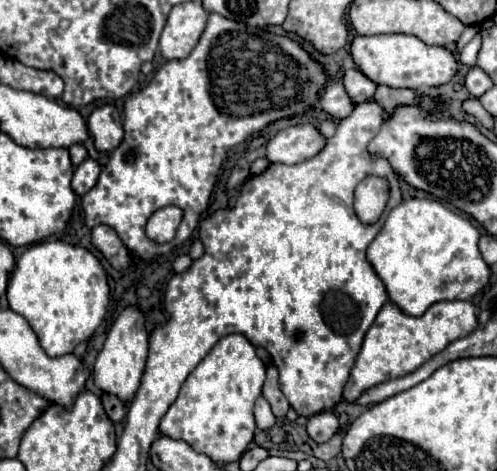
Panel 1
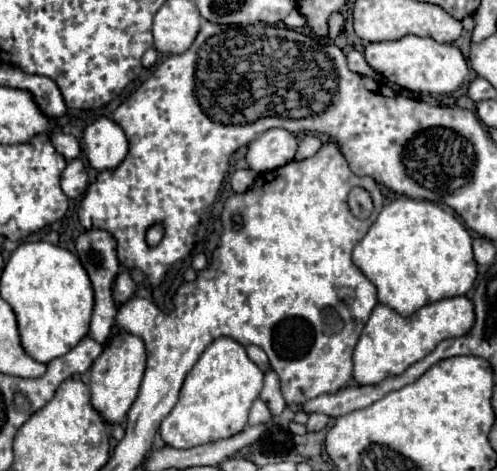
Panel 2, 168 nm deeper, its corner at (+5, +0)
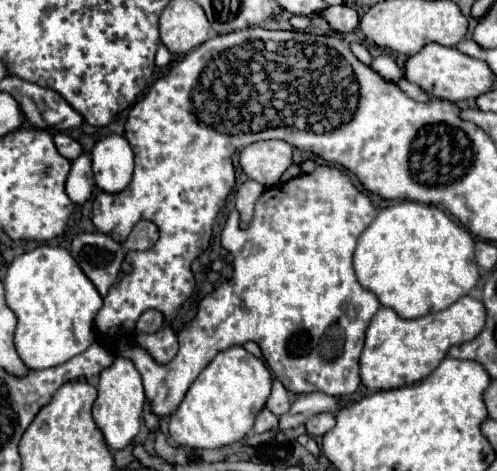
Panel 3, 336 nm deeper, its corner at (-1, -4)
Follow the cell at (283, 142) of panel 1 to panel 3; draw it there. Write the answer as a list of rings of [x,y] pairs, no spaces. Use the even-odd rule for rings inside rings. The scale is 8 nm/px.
[[[262,140],[240,152],[240,166],[248,178],[272,186],[292,166],[292,146],[284,140]]]

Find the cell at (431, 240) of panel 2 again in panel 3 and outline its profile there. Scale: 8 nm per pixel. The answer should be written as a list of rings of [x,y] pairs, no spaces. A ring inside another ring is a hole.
[[[398,202],[380,210],[376,220],[358,238],[358,248],[354,252],[354,272],[358,282],[378,296],[382,306],[392,308],[404,318],[420,318],[428,312],[440,312],[448,308],[460,296],[466,296],[480,278],[474,258],[472,234],[464,226],[456,224],[440,208],[420,202]]]

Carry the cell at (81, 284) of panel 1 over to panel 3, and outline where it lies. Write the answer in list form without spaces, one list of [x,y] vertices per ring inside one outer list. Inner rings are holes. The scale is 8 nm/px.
[[[38,246],[34,250],[28,250],[14,258],[14,262],[8,266],[6,278],[4,278],[4,290],[6,290],[6,302],[12,308],[12,312],[18,318],[18,326],[14,332],[14,344],[18,350],[18,356],[22,362],[32,368],[52,368],[58,364],[64,364],[72,356],[78,356],[84,352],[94,340],[94,316],[102,308],[102,296],[96,292],[94,284],[84,276],[72,254],[60,246]]]

